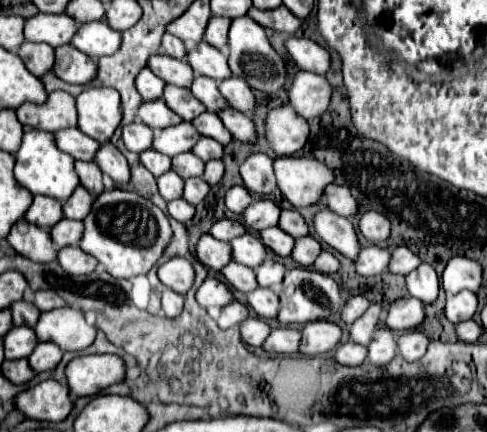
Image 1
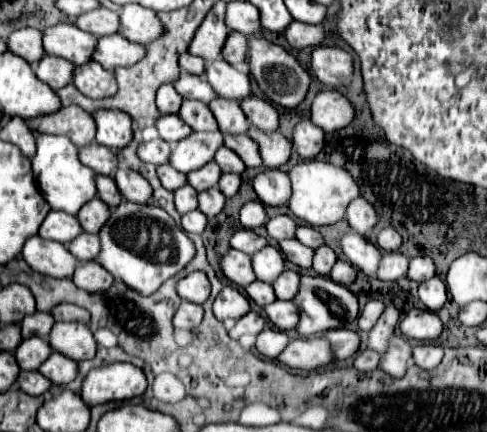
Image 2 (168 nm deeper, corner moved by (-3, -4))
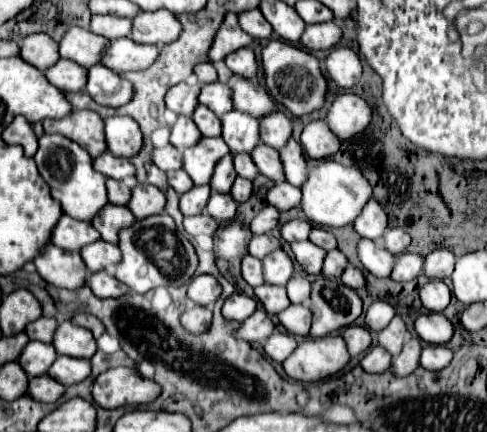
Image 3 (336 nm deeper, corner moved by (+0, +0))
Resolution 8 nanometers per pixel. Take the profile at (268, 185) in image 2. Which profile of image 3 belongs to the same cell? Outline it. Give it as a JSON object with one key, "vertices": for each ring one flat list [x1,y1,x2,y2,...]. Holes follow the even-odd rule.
{"vertices":[[276,183,268,191,268,203,274,205,278,211,288,211,300,205,300,189,288,183]]}

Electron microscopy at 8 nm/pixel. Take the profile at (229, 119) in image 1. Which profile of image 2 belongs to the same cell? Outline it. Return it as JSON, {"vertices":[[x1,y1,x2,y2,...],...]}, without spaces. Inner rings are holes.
{"vertices":[[249,127,247,135,257,141,263,167,281,167,291,155,291,143,281,133,263,133,261,129]]}

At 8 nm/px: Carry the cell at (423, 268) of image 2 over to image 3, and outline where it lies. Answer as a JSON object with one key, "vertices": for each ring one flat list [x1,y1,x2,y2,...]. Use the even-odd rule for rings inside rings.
{"vertices":[[436,249,424,259,424,275,430,279,446,279,452,275,456,255,448,249]]}

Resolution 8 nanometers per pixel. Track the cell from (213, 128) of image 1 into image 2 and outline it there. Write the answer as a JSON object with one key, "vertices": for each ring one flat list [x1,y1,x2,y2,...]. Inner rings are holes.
{"vertices":[[223,133,223,145,229,147,231,151,235,151,243,163,247,167,261,167,261,159,259,159,259,149,257,149,257,143,247,137,247,135,229,135,229,133]]}

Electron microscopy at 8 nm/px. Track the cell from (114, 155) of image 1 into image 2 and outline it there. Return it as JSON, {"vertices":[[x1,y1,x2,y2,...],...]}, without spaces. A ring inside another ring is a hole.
{"vertices":[[117,167,117,173,113,175,117,189,127,201,133,203,147,203,151,199,151,185,147,179,141,177,141,173,129,169,129,167]]}

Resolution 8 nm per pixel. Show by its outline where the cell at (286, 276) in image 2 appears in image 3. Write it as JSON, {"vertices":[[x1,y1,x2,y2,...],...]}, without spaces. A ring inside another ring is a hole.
{"vertices":[[294,275,288,285,286,285,288,297,292,303,300,303,300,305,308,305,308,293,310,293,310,281,302,275]]}

